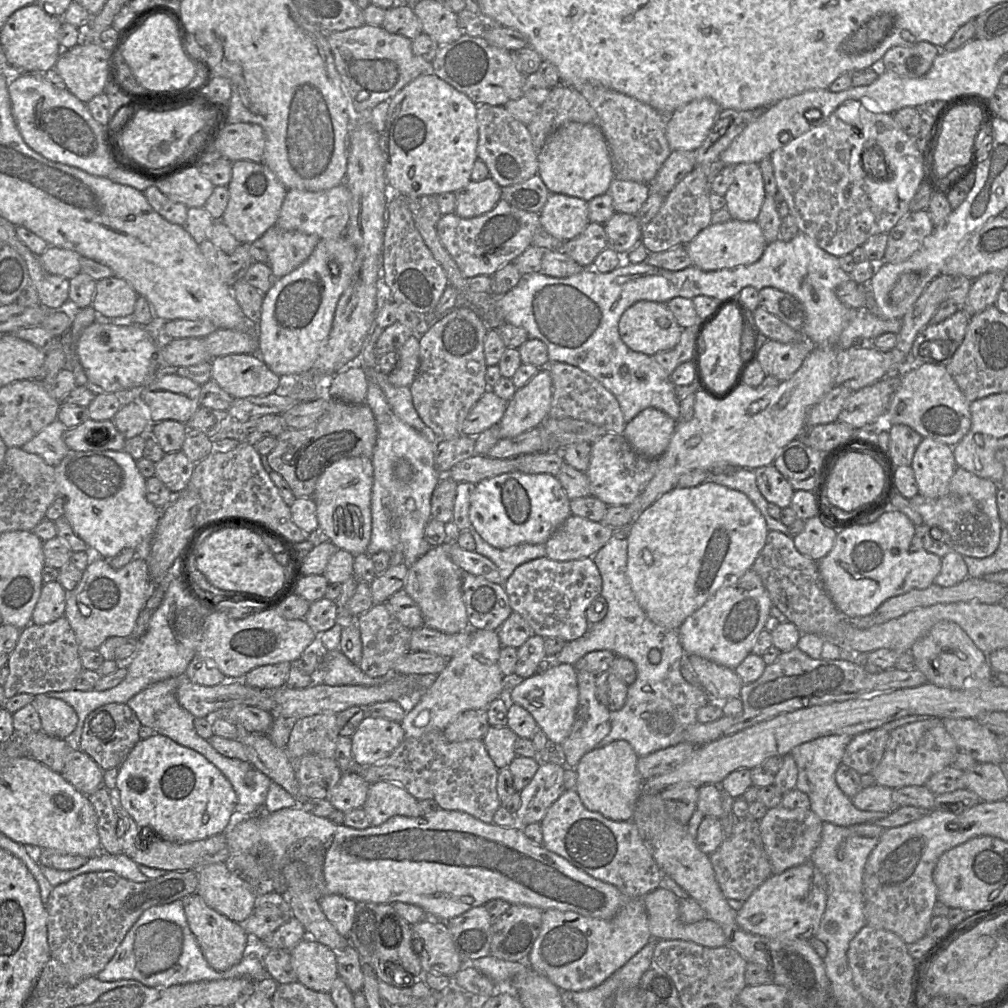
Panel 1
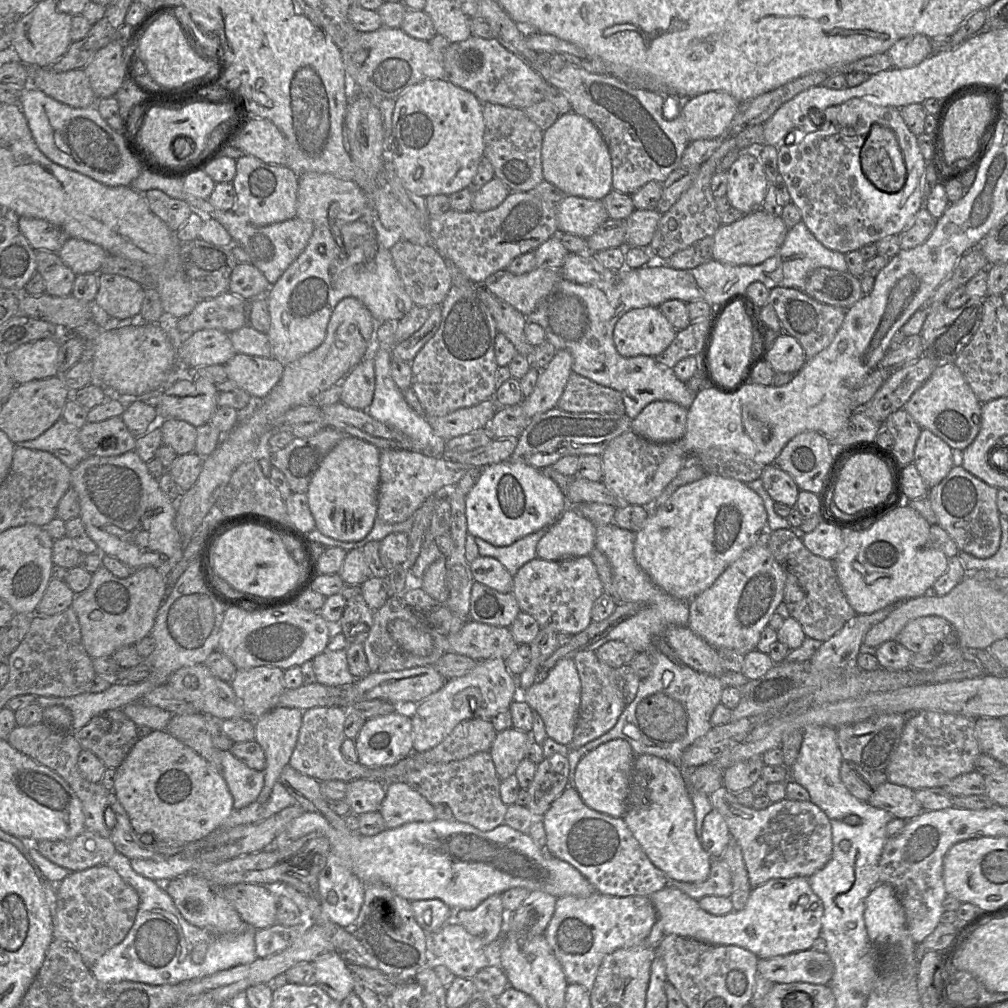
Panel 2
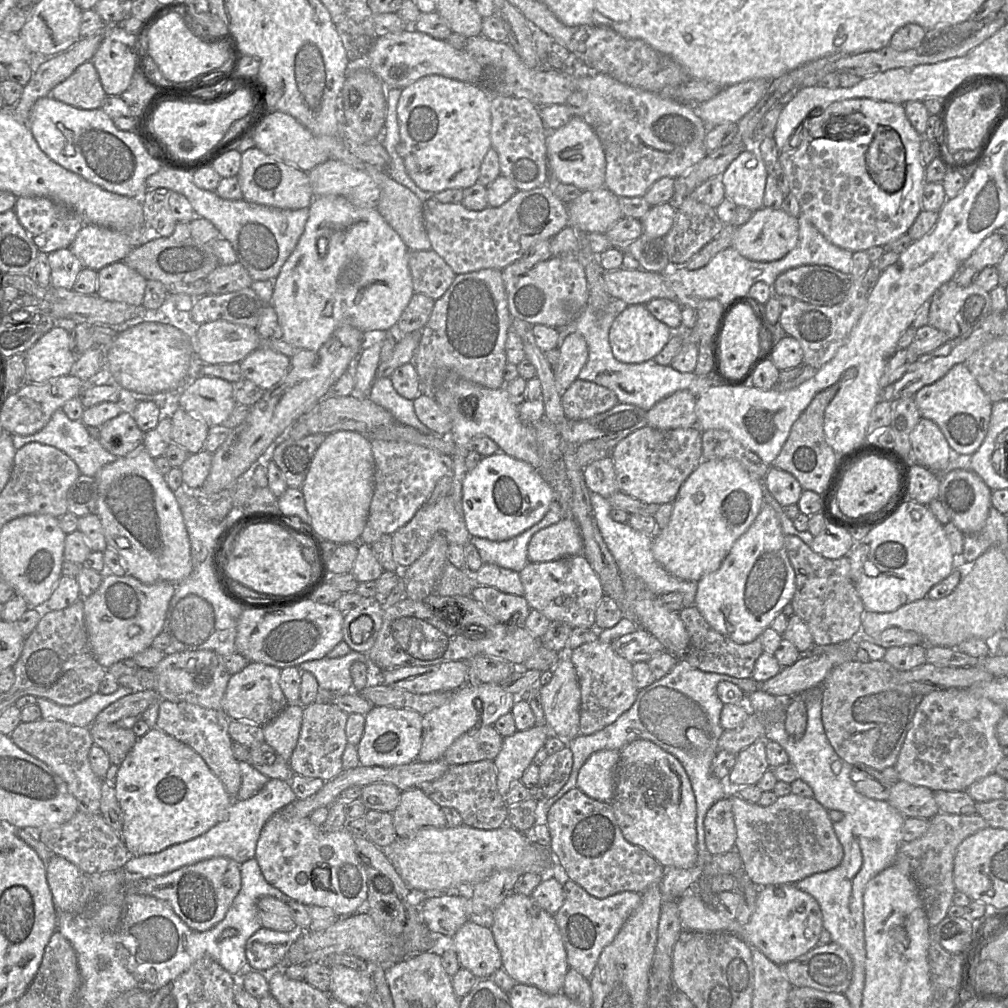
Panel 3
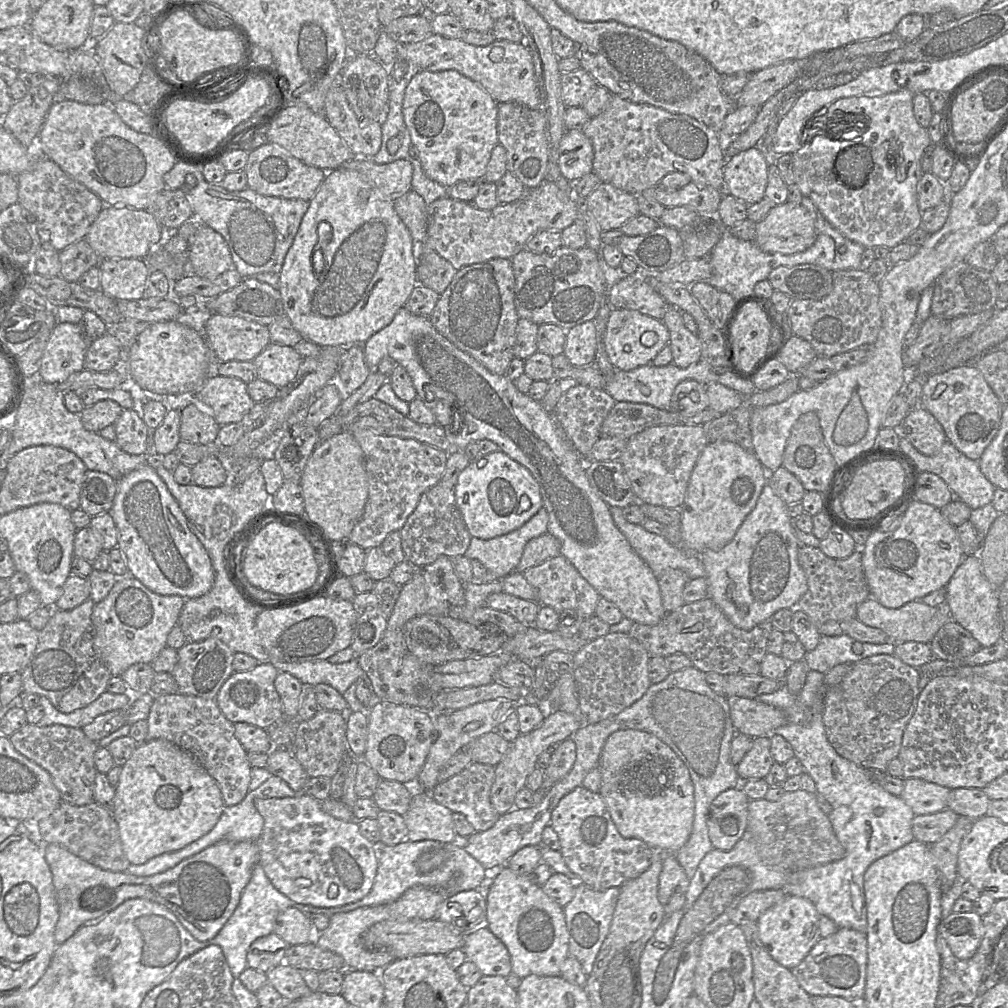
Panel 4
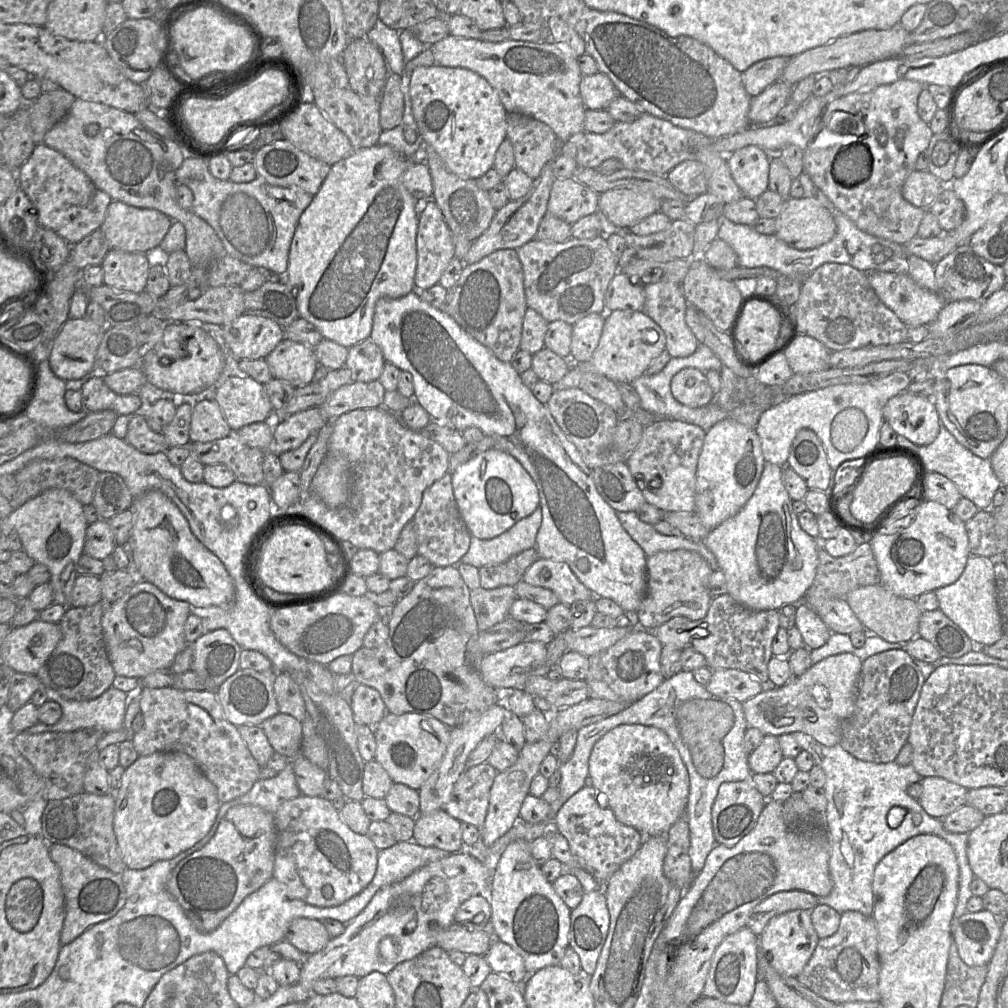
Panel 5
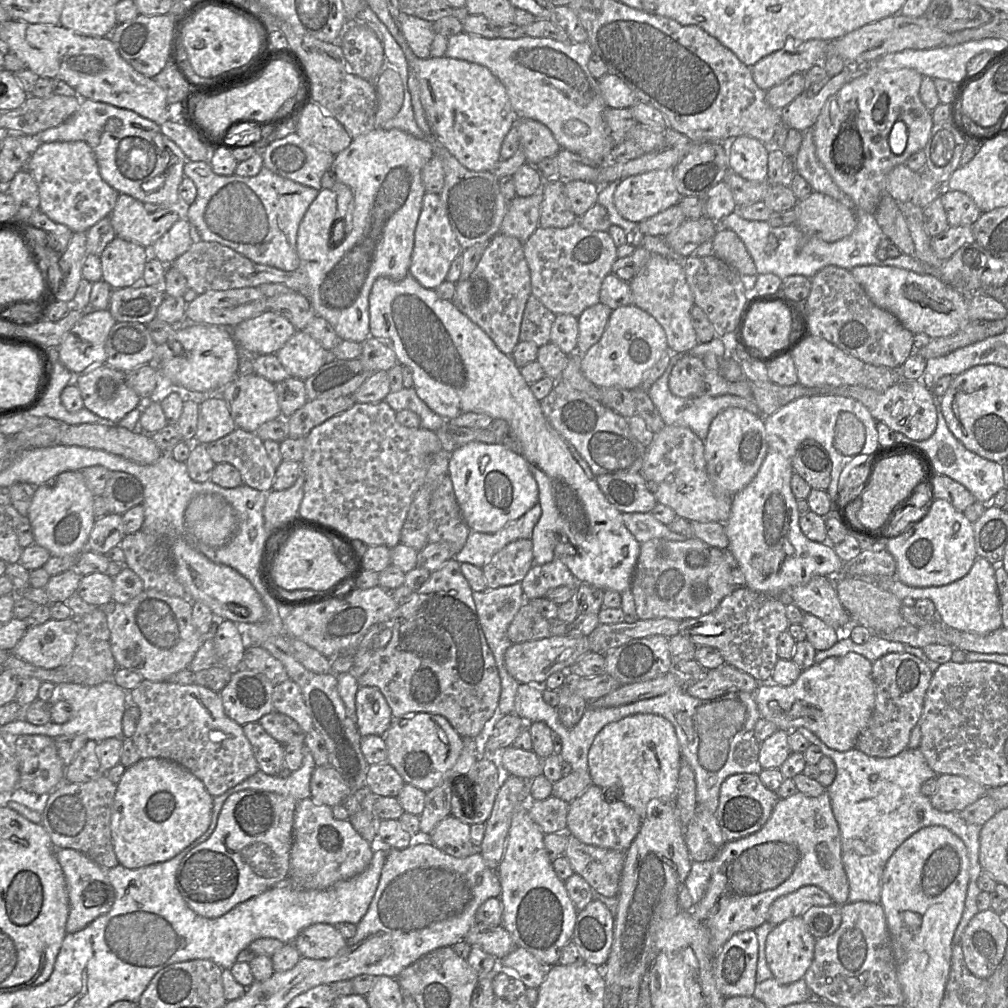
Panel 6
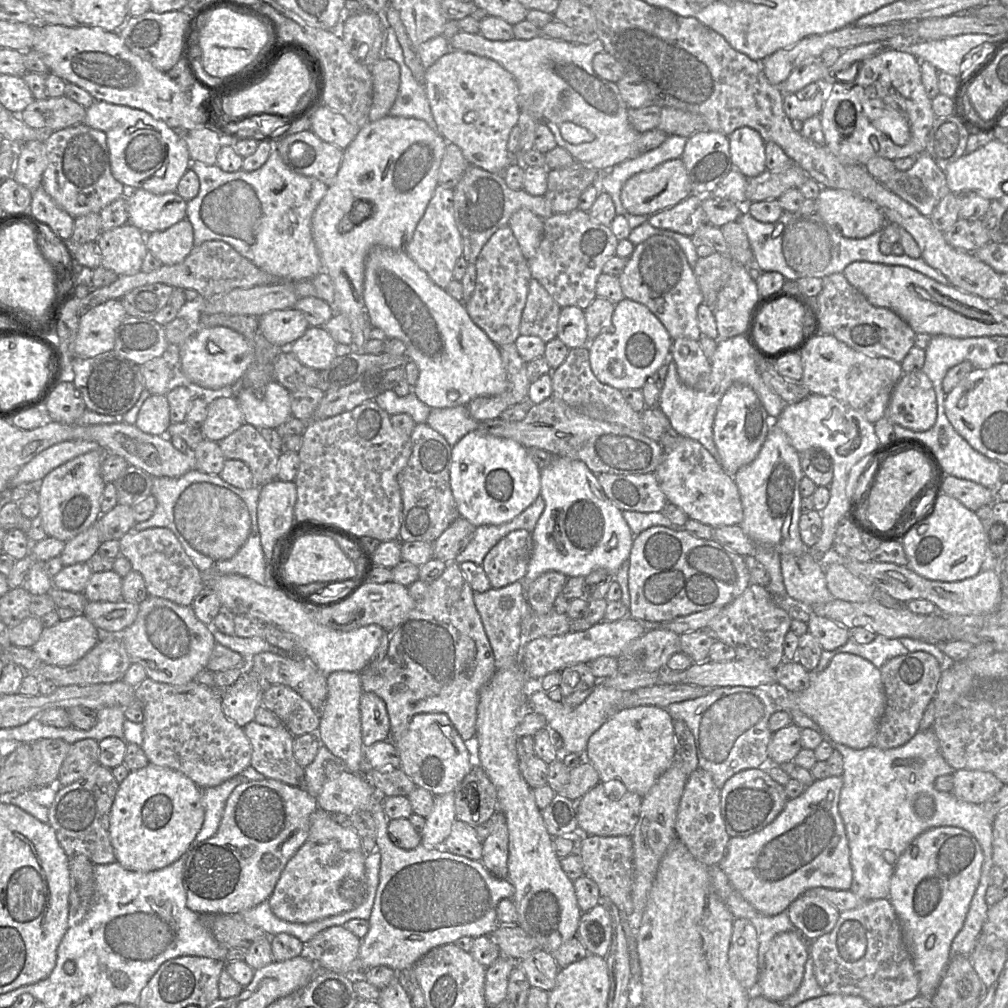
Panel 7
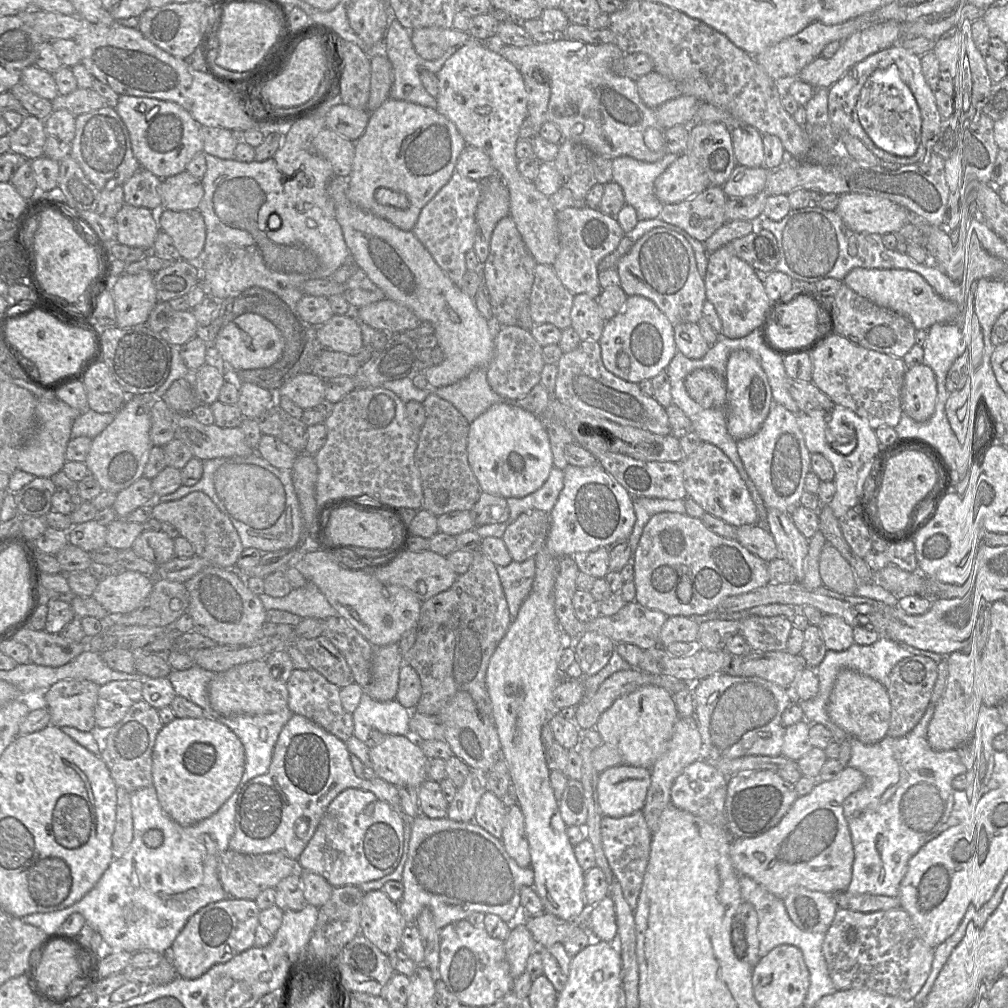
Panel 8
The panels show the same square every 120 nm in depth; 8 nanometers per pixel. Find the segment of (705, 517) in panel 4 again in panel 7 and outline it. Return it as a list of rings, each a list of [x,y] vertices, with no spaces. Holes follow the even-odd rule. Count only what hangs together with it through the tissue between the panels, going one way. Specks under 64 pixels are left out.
[[[734,383],[724,394],[715,415],[713,439],[719,463],[731,476],[750,464],[759,454],[771,429],[772,419],[764,408],[757,393],[749,386]]]

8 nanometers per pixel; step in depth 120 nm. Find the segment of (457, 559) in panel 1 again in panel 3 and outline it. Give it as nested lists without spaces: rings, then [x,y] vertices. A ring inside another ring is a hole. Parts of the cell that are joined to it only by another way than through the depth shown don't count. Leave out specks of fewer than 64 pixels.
[[[483,563],[473,574],[473,579],[479,585],[495,587],[501,592],[524,596],[524,588],[519,572],[502,568],[496,564]]]

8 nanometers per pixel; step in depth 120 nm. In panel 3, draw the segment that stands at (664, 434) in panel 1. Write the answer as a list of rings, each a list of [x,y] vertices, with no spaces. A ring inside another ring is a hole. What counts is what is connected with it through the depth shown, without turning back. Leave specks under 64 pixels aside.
[[[679,390],[647,410],[647,426],[661,429],[696,426],[697,397],[688,390]]]

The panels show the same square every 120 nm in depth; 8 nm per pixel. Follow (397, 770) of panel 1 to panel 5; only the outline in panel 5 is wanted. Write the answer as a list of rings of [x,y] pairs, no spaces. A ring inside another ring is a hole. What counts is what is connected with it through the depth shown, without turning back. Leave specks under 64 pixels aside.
[[[487,762],[467,769],[455,782],[443,810],[460,822],[482,828],[489,807],[490,790],[497,773]]]

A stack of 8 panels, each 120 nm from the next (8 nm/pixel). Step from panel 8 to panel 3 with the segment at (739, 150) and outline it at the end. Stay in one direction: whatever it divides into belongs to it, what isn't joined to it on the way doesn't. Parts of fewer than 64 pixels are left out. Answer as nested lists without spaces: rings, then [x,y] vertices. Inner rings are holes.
[[[756,148],[741,152],[722,173],[725,197],[738,207],[757,211],[763,206],[767,170]]]

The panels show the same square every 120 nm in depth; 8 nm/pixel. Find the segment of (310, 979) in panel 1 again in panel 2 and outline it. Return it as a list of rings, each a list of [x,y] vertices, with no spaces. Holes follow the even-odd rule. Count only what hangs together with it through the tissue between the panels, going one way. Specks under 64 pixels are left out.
[[[337,952],[319,955],[313,962],[316,985],[337,1002],[354,992],[354,974],[351,966]]]

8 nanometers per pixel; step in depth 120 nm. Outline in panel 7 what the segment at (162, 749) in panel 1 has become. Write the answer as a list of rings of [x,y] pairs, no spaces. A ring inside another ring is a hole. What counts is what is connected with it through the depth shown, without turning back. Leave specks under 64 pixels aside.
[[[150,763],[140,770],[131,771],[120,783],[110,812],[110,840],[114,848],[116,862],[125,869],[135,872],[151,872],[167,867],[179,859],[181,855],[188,850],[190,844],[201,830],[204,820],[205,808],[203,806],[202,789],[200,789],[190,778],[178,771],[159,767]]]

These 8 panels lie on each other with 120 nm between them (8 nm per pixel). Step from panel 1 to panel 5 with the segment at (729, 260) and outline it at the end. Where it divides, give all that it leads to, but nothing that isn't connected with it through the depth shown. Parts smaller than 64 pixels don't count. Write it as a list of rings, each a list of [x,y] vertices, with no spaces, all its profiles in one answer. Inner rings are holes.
[[[811,197],[787,198],[775,221],[775,235],[797,250],[819,247],[836,233],[830,211]]]

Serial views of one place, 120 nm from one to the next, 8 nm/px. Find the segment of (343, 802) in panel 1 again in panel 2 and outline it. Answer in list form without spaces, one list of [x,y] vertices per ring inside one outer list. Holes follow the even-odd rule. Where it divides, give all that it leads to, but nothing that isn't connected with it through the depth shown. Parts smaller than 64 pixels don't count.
[[[355,779],[348,782],[345,801],[352,813],[379,811],[386,797],[386,785],[376,780]]]

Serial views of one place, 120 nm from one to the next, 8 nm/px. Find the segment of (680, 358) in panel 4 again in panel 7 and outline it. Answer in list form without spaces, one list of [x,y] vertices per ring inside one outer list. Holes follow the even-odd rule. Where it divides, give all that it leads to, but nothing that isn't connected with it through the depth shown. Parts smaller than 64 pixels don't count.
[[[656,234],[636,245],[618,278],[624,297],[645,305],[662,322],[673,340],[700,339],[697,309],[703,303],[703,295],[693,268],[674,239]]]

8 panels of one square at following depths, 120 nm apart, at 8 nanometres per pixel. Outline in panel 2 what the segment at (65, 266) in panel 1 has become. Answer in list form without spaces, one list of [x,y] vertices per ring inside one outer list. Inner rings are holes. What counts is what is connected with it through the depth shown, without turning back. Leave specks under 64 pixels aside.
[[[69,238],[57,254],[76,276],[98,274],[108,256],[102,247],[77,238]]]

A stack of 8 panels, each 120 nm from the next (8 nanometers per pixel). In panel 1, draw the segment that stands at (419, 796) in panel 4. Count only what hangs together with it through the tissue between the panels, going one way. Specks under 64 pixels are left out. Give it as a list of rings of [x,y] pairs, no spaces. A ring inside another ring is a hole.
[[[389,781],[370,784],[367,799],[362,808],[371,826],[379,826],[396,815],[407,817],[424,815],[419,801],[413,795],[401,785]]]

